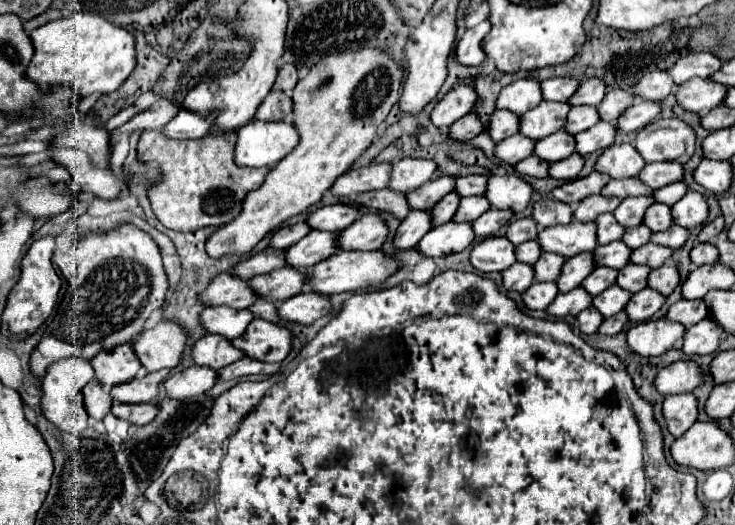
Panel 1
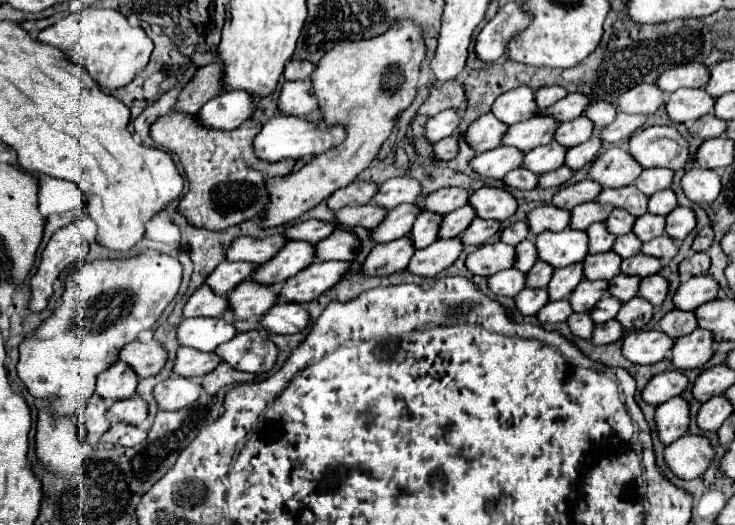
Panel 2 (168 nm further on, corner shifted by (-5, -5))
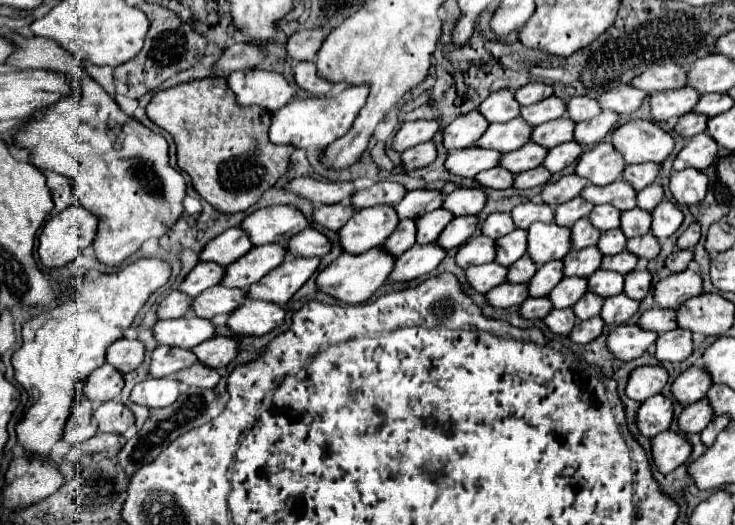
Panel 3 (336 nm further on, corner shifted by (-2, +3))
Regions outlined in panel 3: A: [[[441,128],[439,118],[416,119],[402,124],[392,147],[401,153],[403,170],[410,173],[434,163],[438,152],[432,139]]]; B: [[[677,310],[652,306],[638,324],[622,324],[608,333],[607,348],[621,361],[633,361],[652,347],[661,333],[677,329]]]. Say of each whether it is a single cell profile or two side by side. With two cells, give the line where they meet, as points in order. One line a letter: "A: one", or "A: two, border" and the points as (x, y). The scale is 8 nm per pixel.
A: two, border (431, 140), (425, 140), (411, 146), (401, 154)
B: two, border (636, 324), (647, 330), (658, 335)

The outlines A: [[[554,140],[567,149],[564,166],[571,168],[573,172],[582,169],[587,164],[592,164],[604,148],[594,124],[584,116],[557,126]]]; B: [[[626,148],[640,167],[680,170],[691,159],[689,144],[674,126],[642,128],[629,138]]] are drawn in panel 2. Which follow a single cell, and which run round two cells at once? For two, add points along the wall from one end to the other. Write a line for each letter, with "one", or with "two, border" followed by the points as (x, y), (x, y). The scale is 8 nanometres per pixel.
A: two, border (595, 133), (584, 142), (570, 146), (567, 149)
B: one

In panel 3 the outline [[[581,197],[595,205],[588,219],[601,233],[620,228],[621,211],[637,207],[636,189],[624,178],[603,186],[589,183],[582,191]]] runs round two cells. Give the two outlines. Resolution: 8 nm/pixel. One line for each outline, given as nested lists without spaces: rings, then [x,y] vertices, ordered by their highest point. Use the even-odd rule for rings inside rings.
[[[617,179],[608,185],[597,186],[589,183],[582,191],[581,197],[594,205],[610,203],[616,209],[627,211],[637,207],[637,192],[624,179]]]
[[[604,203],[595,205],[590,215],[588,215],[588,219],[596,229],[600,230],[601,233],[605,233],[610,229],[620,228],[620,216],[620,210],[616,209],[614,205]]]

